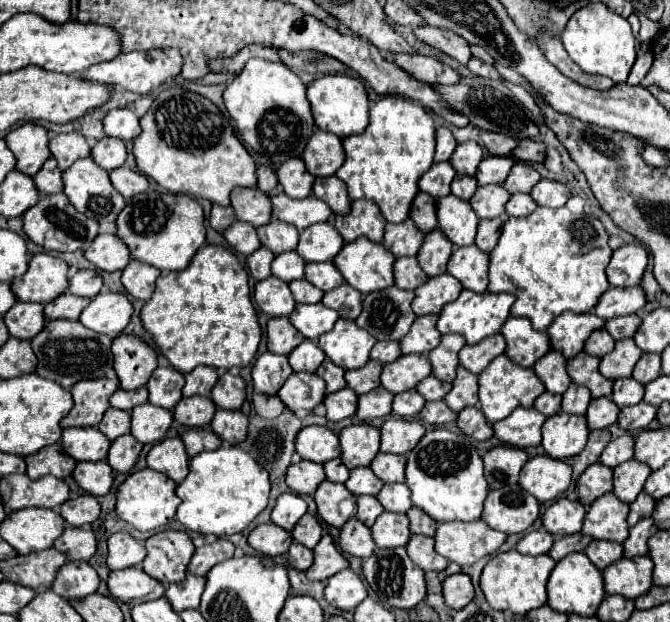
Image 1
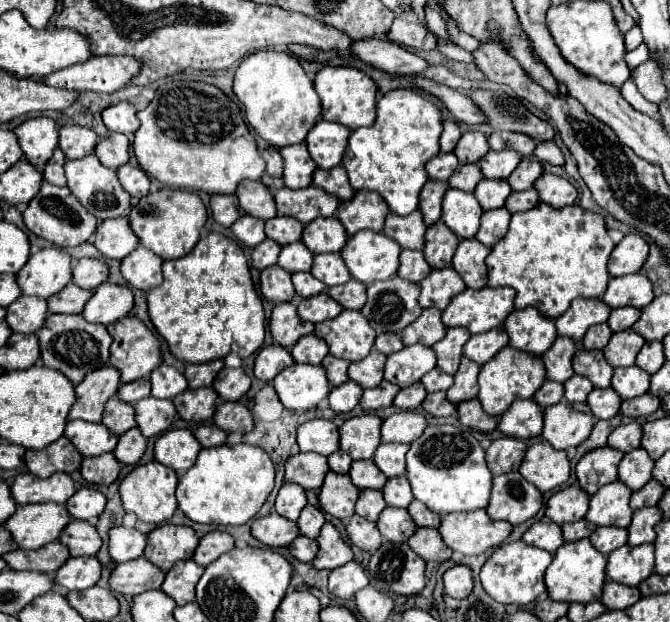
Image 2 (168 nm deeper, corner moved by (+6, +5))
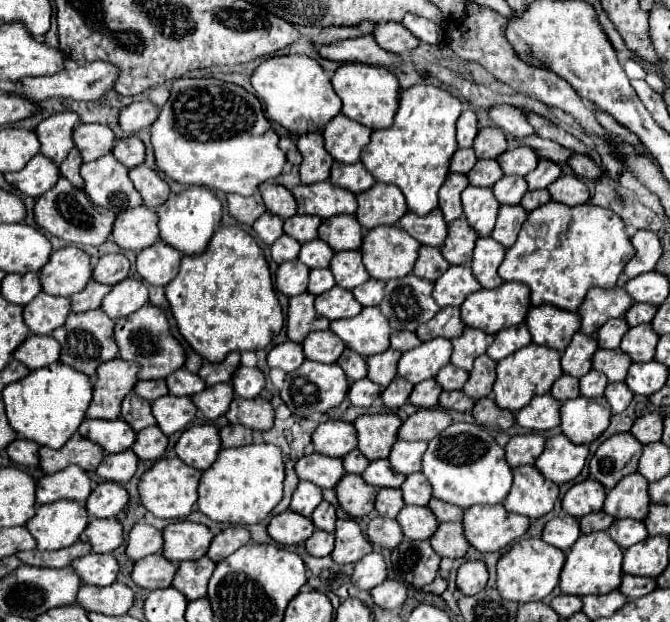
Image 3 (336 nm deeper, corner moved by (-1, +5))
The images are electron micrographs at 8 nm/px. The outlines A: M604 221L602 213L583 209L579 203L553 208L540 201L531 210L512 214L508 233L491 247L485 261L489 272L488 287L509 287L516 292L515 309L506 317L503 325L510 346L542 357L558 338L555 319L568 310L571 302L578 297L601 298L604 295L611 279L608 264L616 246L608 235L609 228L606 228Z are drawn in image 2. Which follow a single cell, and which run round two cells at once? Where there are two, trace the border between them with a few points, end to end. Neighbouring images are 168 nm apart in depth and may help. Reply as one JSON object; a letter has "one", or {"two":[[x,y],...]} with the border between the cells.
{"A":{"two":[[515,309],[533,306],[545,316],[554,319]]}}

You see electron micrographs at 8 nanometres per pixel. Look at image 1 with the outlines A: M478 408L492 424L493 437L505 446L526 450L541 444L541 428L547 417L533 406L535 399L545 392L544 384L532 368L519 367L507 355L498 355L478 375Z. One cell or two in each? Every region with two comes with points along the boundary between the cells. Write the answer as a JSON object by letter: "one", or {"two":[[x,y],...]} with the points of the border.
{"A":{"two":[[532,406],[516,406],[506,416],[492,424]]}}

